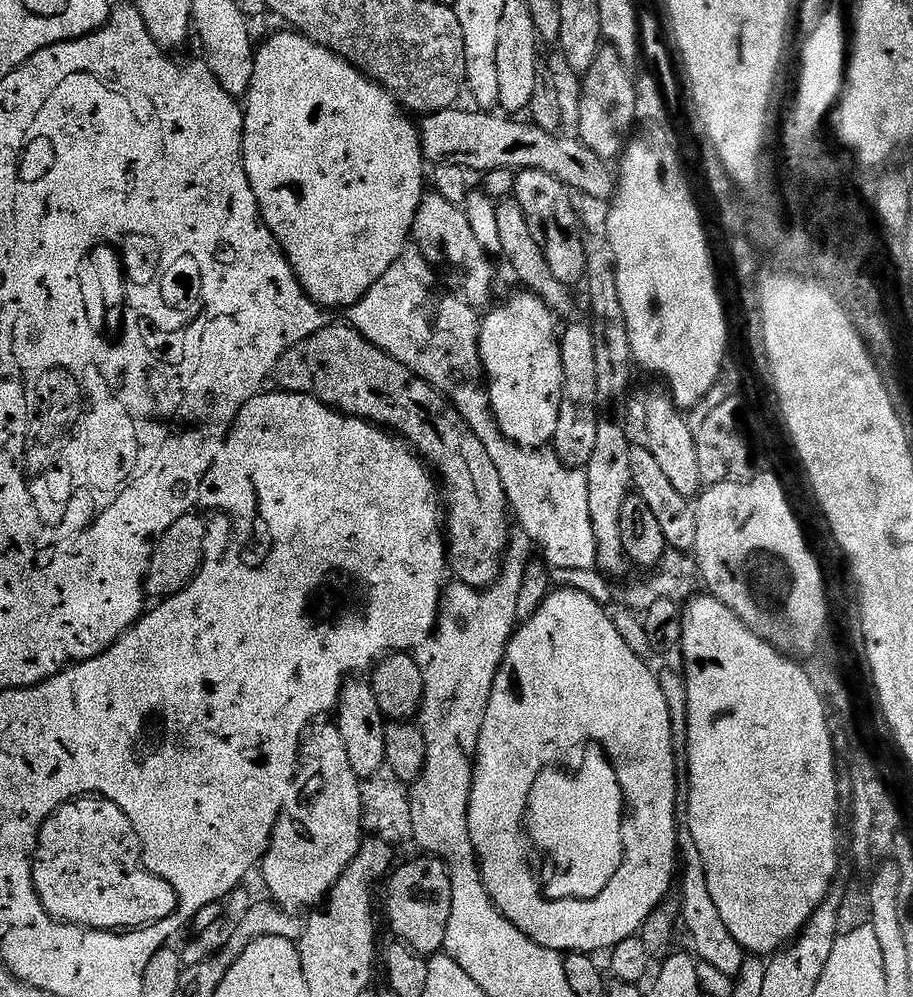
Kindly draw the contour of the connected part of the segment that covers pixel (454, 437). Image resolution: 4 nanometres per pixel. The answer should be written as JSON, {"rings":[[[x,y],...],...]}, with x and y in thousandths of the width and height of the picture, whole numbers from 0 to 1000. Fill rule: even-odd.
{"rings":[[[377,323],[360,324],[340,339],[312,351],[310,359],[302,364],[300,381],[307,384],[303,386],[312,393],[343,397],[379,417],[403,421],[406,425],[428,431],[435,438],[446,441],[457,457],[484,482],[484,506],[488,511],[488,549],[494,577],[503,585],[525,591],[537,590],[542,582],[548,581],[548,572],[559,545],[559,511],[554,491],[550,487],[550,479],[545,476],[541,462],[537,460],[537,455],[532,455],[532,447],[528,447],[524,435],[515,431],[515,427],[508,422],[508,416],[488,397],[455,377],[427,354],[406,345],[391,329]]]}

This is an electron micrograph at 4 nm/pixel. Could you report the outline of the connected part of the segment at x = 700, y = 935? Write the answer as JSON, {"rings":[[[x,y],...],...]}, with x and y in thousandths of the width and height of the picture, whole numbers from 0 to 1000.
{"rings":[[[723,672],[721,676],[722,686],[725,688],[725,696],[728,697],[729,706],[734,711],[735,722],[735,743],[738,749],[739,774],[740,774],[740,800],[739,800],[739,820],[740,820],[740,852],[747,868],[747,880],[745,883],[745,923],[751,929],[756,937],[758,947],[762,953],[761,958],[770,963],[784,974],[804,981],[811,975],[817,956],[807,945],[800,933],[795,930],[795,925],[791,924],[791,919],[786,914],[786,909],[778,900],[777,885],[773,881],[773,869],[769,865],[769,859],[765,855],[763,845],[756,834],[755,818],[755,698],[754,690],[749,686],[746,675],[736,672]]]}

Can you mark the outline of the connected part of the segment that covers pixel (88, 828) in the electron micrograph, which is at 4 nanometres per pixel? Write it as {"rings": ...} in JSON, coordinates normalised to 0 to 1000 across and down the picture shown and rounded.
{"rings":[[[99,796],[74,803],[48,823],[47,828],[44,830],[44,836],[41,839],[39,849],[36,852],[35,884],[38,887],[39,896],[43,897],[44,904],[51,913],[54,920],[58,922],[70,920],[71,922],[84,923],[89,926],[104,929],[133,927],[136,932],[146,932],[152,926],[157,926],[160,923],[182,921],[182,918],[188,914],[188,909],[192,906],[189,902],[189,888],[175,884],[169,877],[164,877],[161,870],[158,870],[154,845],[152,845],[149,832],[147,832],[147,828],[142,824],[141,818],[123,802]]]}

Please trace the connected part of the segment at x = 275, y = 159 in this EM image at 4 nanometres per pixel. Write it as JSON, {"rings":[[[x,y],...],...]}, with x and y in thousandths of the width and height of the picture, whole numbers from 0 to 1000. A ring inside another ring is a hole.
{"rings":[[[323,30],[314,31],[300,33],[286,48],[284,45],[279,49],[278,78],[274,82],[274,90],[265,104],[267,165],[269,175],[274,179],[274,187],[278,191],[278,199],[283,199],[287,219],[306,243],[311,258],[318,263],[326,283],[333,288],[333,294],[356,311],[363,309],[380,311],[407,290],[410,283],[414,283],[414,279],[418,279],[418,275],[423,275],[423,271],[427,271],[427,267],[436,263],[442,250],[448,248],[453,219],[458,215],[458,207],[467,196],[467,161],[460,145],[460,129],[438,101],[429,93],[424,92],[417,84],[413,84],[398,72],[393,72],[388,65],[368,56],[359,48],[346,44]]]}

